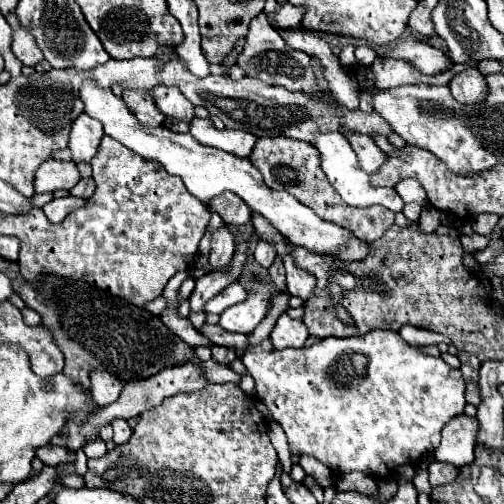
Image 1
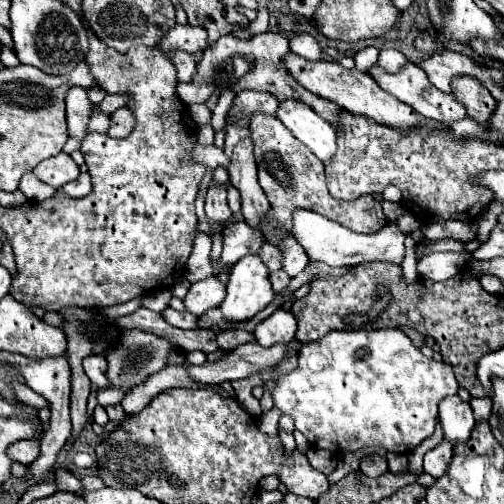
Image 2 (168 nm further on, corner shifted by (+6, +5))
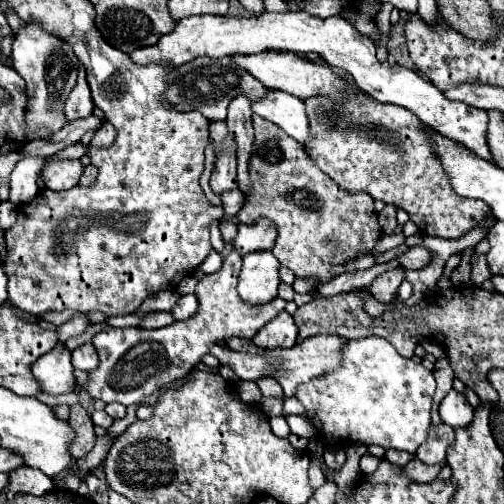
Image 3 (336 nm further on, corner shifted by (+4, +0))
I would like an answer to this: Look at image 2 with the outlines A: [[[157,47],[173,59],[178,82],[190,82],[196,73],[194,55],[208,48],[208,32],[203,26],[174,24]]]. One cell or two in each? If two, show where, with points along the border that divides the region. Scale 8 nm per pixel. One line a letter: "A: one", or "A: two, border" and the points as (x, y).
A: two, border (166, 52), (170, 49), (181, 49), (193, 55)

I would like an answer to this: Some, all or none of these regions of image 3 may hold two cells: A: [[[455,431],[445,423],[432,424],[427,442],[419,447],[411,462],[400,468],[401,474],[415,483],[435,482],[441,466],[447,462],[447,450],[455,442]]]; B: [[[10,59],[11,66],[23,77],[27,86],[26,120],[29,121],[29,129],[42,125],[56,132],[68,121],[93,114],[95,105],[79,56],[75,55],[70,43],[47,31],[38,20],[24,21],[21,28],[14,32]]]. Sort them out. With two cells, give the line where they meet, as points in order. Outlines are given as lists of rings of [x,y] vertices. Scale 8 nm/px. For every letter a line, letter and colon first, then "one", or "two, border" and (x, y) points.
A: two, border (415, 456), (427, 464), (440, 467)
B: two, border (80, 65), (75, 83), (63, 104), (63, 114), (68, 120)

